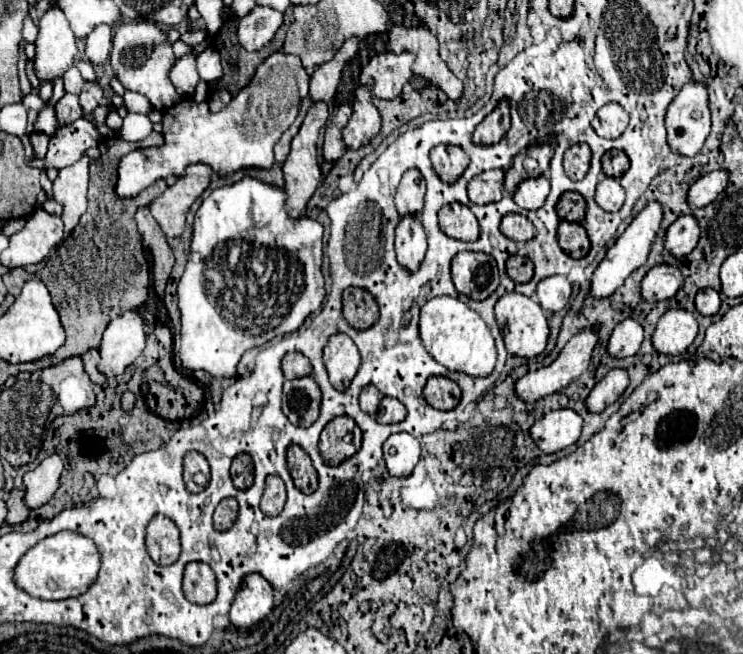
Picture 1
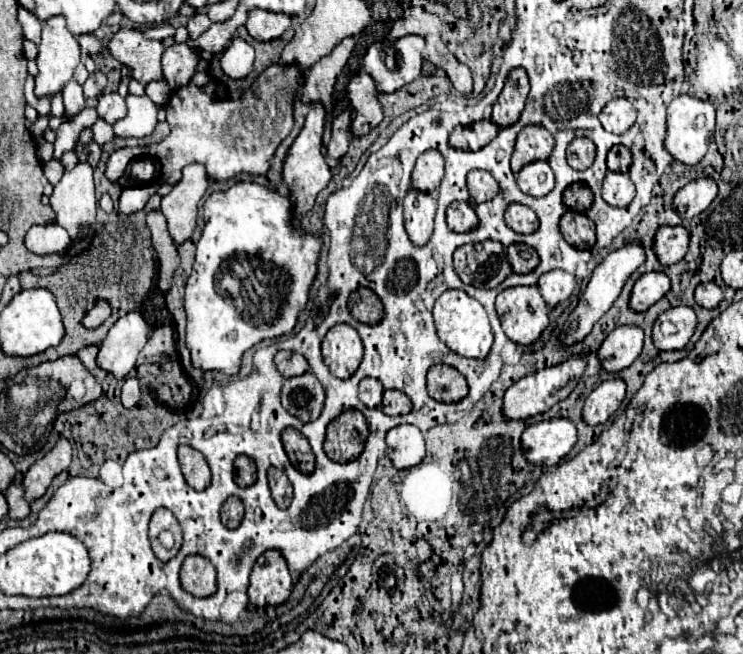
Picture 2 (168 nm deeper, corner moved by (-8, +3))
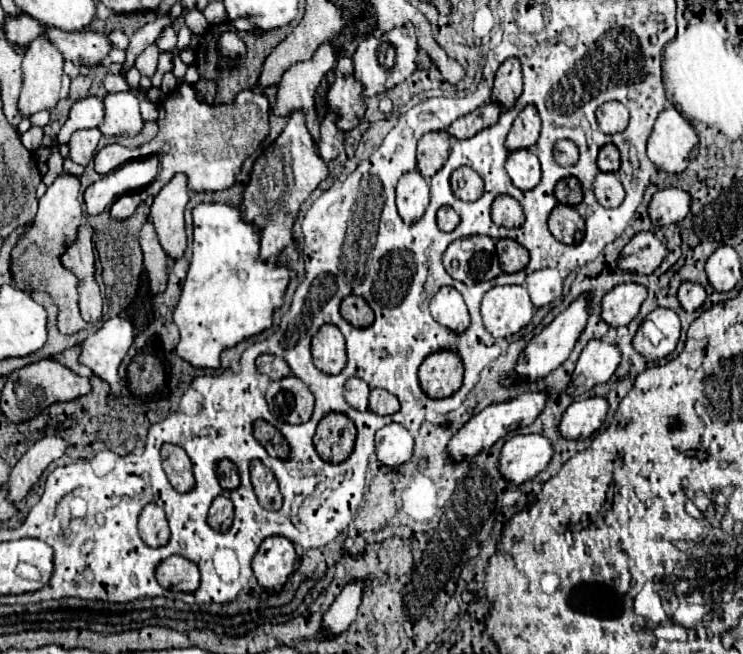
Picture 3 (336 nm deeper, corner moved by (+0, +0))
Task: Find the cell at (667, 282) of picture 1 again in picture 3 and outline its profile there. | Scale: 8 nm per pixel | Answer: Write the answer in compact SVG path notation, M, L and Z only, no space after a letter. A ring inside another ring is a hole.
M619 284L617 288L609 290L601 300L601 320L605 320L609 326L625 326L629 324L643 300L647 298L647 288L641 284Z

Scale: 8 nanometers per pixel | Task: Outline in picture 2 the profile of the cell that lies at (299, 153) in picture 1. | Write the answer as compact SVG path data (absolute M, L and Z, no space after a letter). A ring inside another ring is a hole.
M313 103L311 111L305 117L305 127L301 129L299 137L295 139L295 143L291 145L285 163L283 163L283 179L289 187L291 199L295 203L295 215L301 217L305 213L309 213L315 205L315 197L321 189L327 187L327 183L331 181L331 171L329 165L325 163L325 155L323 155L323 127L325 127L325 107L321 103Z

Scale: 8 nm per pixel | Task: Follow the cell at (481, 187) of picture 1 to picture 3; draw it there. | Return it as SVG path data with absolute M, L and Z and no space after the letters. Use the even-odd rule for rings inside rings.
M461 166L451 174L451 190L459 200L473 202L483 194L483 180L475 170Z

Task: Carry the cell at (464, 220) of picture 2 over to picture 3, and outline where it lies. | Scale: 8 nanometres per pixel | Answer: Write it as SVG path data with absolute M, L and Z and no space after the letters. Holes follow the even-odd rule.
M441 206L441 208L437 210L437 224L439 224L439 228L441 228L443 232L451 232L451 230L457 228L459 216L455 214L455 210L453 210L451 206Z

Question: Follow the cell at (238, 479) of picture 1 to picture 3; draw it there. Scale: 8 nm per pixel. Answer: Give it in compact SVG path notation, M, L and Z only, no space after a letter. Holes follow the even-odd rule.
M221 460L219 462L217 476L219 476L219 484L225 492L231 492L239 486L239 472L237 472L237 466L231 460Z

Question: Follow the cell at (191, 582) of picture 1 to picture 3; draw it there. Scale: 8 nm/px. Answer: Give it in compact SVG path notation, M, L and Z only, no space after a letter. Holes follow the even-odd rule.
M169 556L155 568L157 582L173 592L195 592L201 582L199 568L183 558L183 556Z

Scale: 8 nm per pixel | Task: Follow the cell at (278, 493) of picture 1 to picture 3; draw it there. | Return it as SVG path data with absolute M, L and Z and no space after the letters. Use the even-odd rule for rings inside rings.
M261 460L251 462L251 484L255 488L259 504L265 510L279 510L281 508L283 496L279 492L277 480L275 480L273 472Z

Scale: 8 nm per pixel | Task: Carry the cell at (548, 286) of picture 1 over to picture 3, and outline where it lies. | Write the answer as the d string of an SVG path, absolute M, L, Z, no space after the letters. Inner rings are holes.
M545 268L545 270L537 270L527 274L525 286L529 290L531 302L535 304L535 308L551 304L555 298L561 296L563 292L563 278L559 276L559 272L555 268Z

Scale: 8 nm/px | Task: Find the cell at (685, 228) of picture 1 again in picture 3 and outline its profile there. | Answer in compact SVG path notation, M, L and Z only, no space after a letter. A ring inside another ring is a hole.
M639 232L625 244L621 250L621 256L617 260L617 266L623 272L635 272L635 274L651 274L667 256L667 248L653 232Z

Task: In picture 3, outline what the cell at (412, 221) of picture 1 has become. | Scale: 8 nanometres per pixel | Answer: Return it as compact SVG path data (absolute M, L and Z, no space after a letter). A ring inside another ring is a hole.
M407 172L397 182L397 208L399 216L411 224L425 214L429 206L429 182L417 172Z

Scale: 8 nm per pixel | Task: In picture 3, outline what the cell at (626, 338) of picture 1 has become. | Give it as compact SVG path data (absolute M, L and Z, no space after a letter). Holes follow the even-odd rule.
M591 340L583 348L575 364L575 370L567 388L569 396L577 398L589 392L595 384L607 382L617 370L619 362L621 362L621 352L617 350L615 344L605 340Z

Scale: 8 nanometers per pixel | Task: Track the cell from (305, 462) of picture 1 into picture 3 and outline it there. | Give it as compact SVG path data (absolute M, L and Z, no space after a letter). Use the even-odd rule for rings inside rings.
M257 420L253 422L253 434L257 438L257 442L271 454L271 456L277 456L277 458L287 458L289 456L289 448L281 436L281 432L267 424L265 420Z

